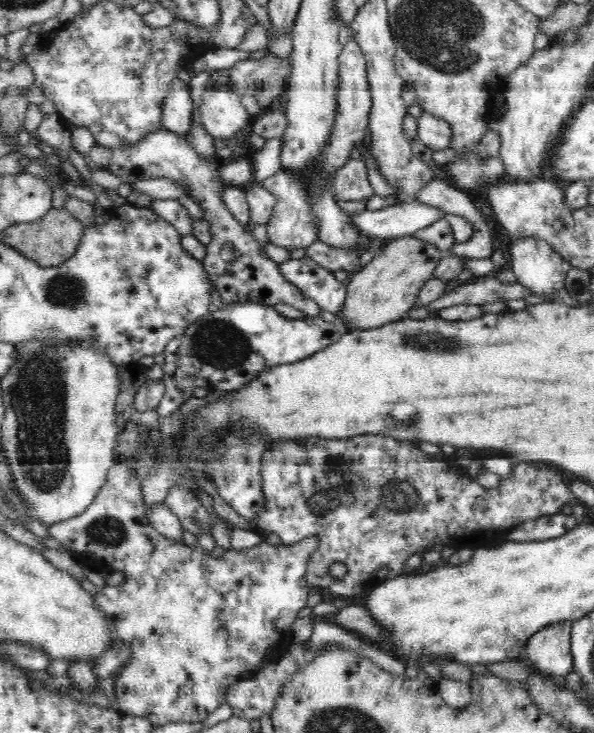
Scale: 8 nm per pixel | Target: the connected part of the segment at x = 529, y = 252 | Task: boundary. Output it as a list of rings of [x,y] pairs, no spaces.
[[[526,237],[513,241],[511,248],[511,271],[516,280],[524,287],[530,289],[530,294],[537,296],[554,296],[556,292],[565,288],[567,272],[572,268],[571,264],[561,257],[550,242],[538,237]]]

